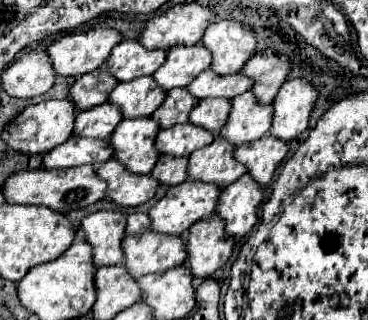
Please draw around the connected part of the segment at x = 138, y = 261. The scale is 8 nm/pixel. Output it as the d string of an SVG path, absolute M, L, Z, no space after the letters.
M155 230L125 236L125 266L133 278L165 272L187 258L187 246L181 236L159 236Z

